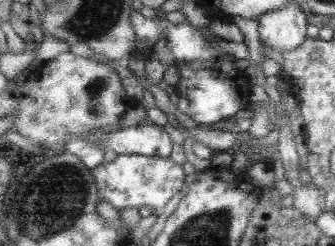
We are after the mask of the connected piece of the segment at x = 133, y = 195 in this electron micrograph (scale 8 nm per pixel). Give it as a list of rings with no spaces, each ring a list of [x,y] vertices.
[[[141,154],[117,155],[113,161],[104,162],[91,171],[99,185],[100,203],[106,201],[120,212],[142,207],[161,212],[190,181],[180,163],[169,158]]]

